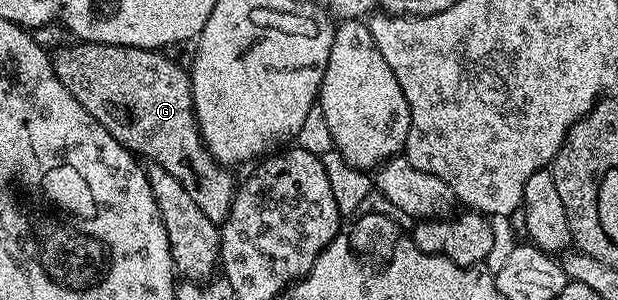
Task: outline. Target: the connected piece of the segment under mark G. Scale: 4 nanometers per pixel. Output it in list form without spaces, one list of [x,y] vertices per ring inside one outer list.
[[[83,42],[73,43],[73,48],[64,48],[60,53],[55,53],[54,63],[56,65],[56,76],[62,82],[62,86],[66,86],[66,90],[70,90],[70,94],[74,94],[74,98],[78,98],[78,102],[82,102],[82,106],[89,112],[99,124],[106,126],[106,130],[110,133],[118,143],[129,152],[137,157],[143,158],[148,164],[157,164],[162,166],[162,170],[166,170],[169,174],[174,174],[174,178],[178,178],[178,182],[182,182],[183,188],[189,192],[190,198],[194,198],[195,204],[202,209],[202,214],[206,214],[206,218],[210,218],[210,222],[214,222],[218,226],[228,219],[228,211],[232,205],[232,197],[236,195],[238,189],[237,181],[232,181],[232,176],[227,167],[218,163],[213,156],[208,153],[208,147],[204,144],[204,139],[200,137],[200,127],[196,125],[196,115],[194,114],[194,106],[192,105],[192,78],[187,71],[184,72],[175,64],[174,61],[160,50],[151,48],[126,48],[118,46],[110,46],[109,44],[86,44]]]

